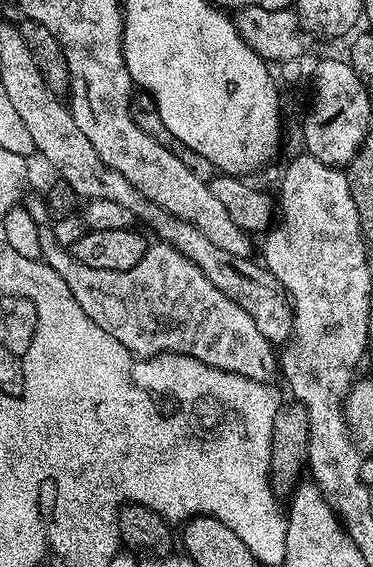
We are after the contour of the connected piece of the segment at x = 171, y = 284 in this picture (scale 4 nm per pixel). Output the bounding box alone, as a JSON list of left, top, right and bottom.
[35,222,279,384]

